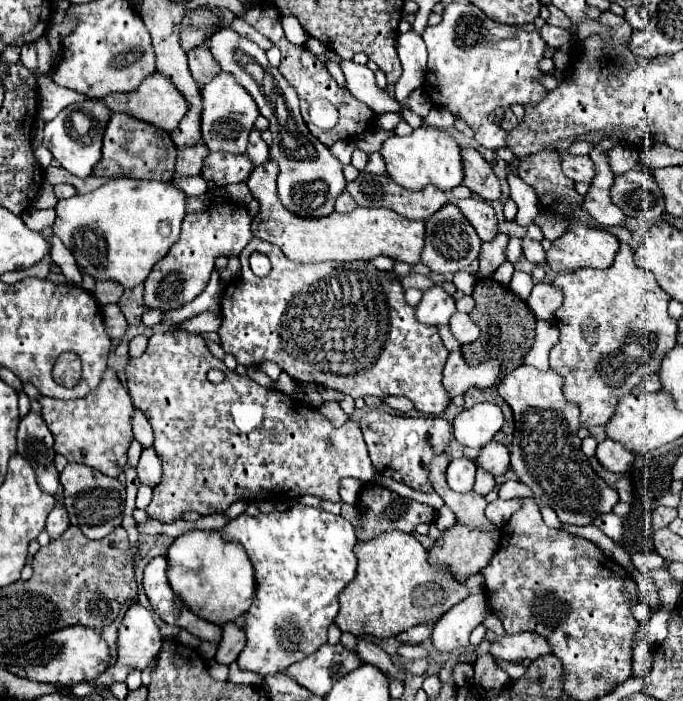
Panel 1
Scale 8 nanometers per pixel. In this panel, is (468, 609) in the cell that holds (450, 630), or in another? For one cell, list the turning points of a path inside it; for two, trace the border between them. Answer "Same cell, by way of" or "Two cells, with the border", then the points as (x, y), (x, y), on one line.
Same cell, by way of (460, 621)

